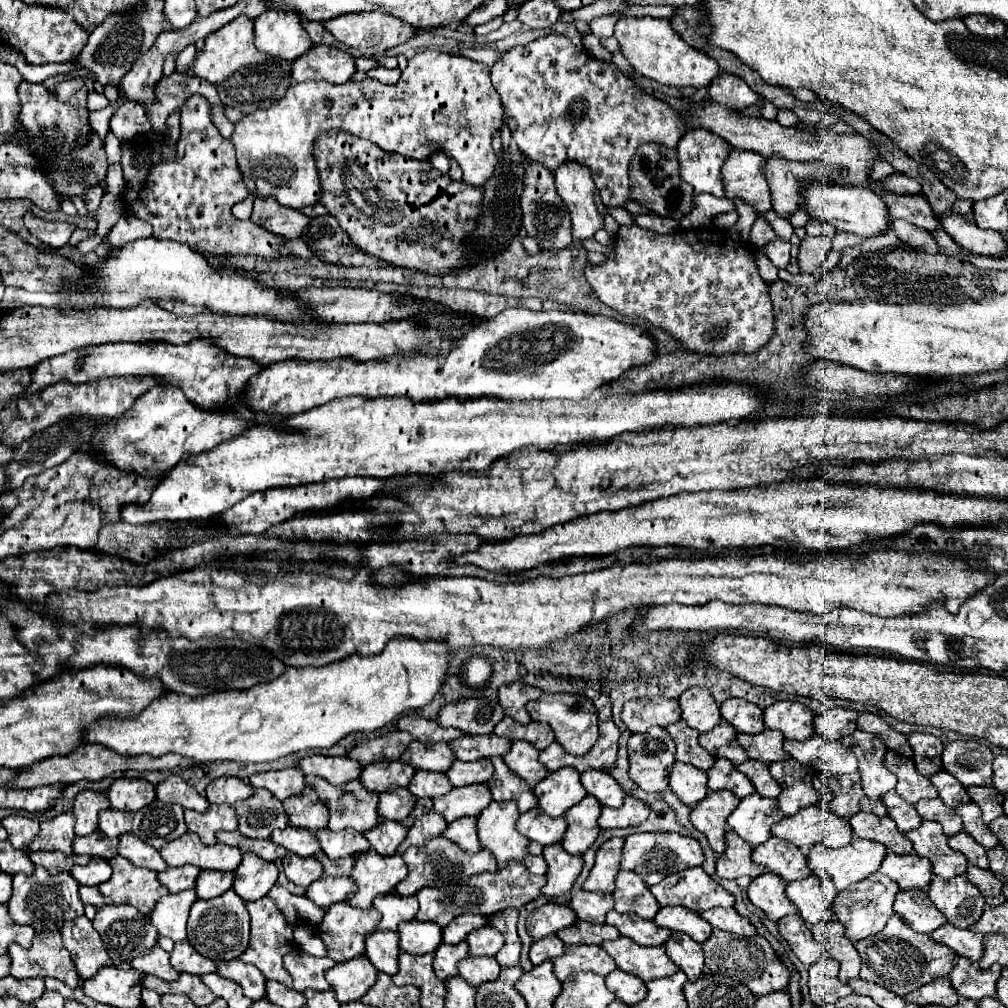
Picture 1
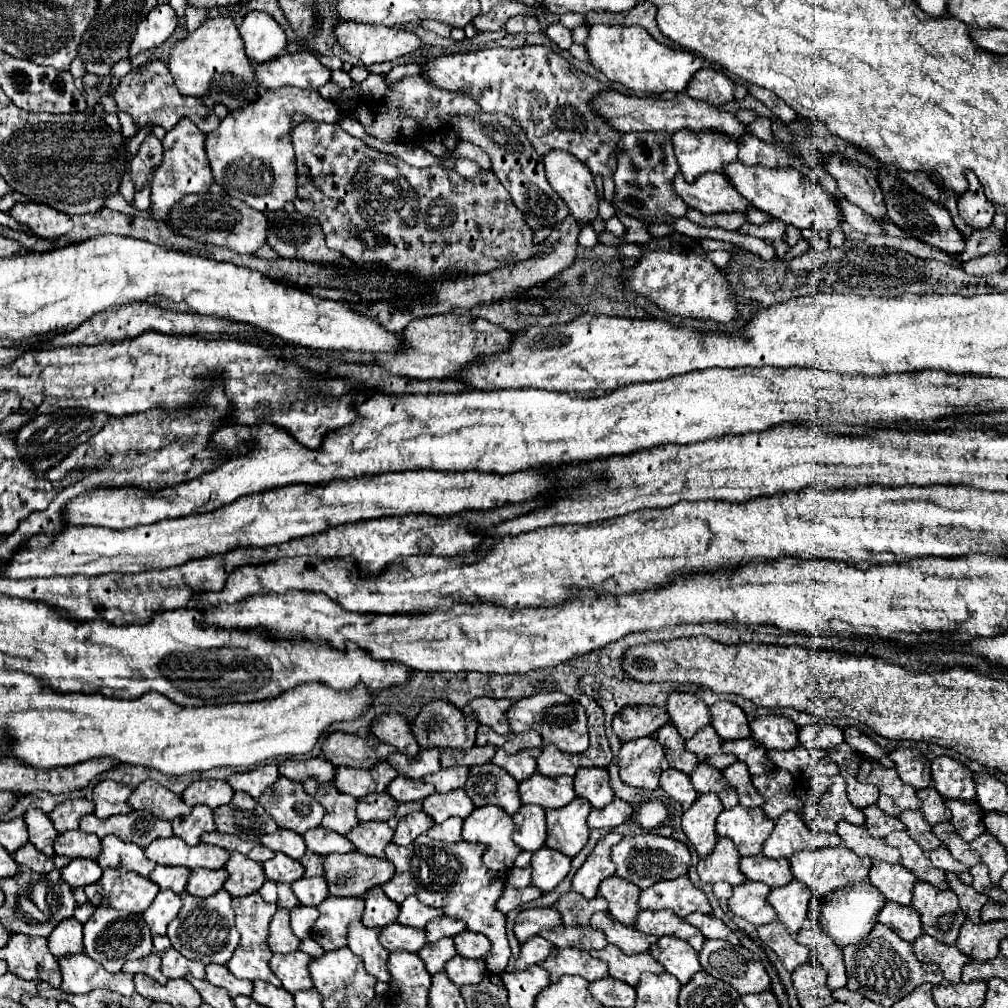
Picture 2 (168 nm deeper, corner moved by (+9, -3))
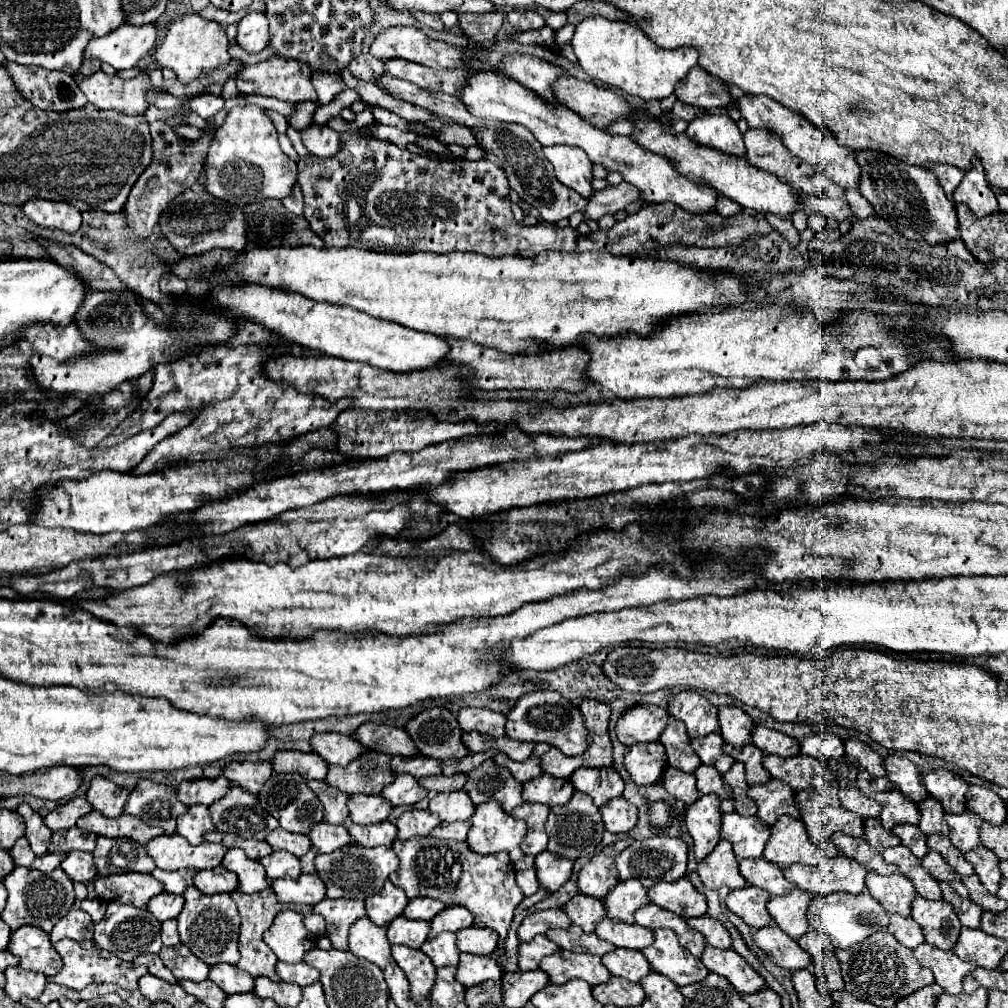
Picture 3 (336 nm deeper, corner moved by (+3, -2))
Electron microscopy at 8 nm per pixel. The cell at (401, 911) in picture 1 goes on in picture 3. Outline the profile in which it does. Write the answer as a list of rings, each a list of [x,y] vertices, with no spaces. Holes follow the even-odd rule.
[[[386,881],[380,893],[366,899],[366,915],[376,925],[388,925],[392,919],[402,915],[406,905],[408,905],[408,897],[404,895],[404,891],[396,887],[392,881]]]

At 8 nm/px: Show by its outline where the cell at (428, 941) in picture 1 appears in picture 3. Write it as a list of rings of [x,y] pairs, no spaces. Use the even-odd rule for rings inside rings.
[[[400,915],[388,925],[388,941],[394,945],[408,945],[420,949],[420,945],[428,939],[428,931],[428,921],[412,921]]]

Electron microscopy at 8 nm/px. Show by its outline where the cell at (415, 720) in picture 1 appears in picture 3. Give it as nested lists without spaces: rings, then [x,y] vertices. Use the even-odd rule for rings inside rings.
[[[364,723],[356,729],[354,737],[366,749],[372,749],[372,751],[380,751],[380,753],[388,753],[388,755],[402,755],[402,757],[414,757],[418,753],[416,745],[410,741],[408,733],[398,727]]]

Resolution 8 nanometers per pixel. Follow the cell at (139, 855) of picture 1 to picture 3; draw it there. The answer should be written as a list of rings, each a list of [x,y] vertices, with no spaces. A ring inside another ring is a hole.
[[[98,837],[96,849],[92,853],[96,865],[96,879],[118,875],[118,873],[152,873],[156,869],[154,861],[148,857],[146,847],[132,839],[110,839]]]

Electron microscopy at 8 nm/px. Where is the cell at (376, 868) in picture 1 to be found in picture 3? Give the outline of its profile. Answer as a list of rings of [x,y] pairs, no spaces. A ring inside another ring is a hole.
[[[350,843],[328,855],[316,855],[314,865],[316,865],[316,875],[326,885],[326,897],[330,899],[368,899],[384,887],[388,875],[398,869],[400,861],[388,847],[368,849],[368,847]]]

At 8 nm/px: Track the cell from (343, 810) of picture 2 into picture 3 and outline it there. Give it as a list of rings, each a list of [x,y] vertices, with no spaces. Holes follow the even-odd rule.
[[[310,779],[306,783],[318,795],[318,799],[320,799],[320,803],[324,807],[326,821],[330,821],[332,825],[342,825],[348,819],[348,805],[346,805],[348,803],[348,795],[346,793],[338,793],[338,789],[332,789],[324,781]]]

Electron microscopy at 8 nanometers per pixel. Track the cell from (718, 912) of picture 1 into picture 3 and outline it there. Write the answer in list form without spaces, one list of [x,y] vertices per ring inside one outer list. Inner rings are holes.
[[[704,915],[704,917],[692,917],[692,919],[688,919],[688,925],[692,929],[700,931],[706,937],[708,945],[718,947],[718,949],[730,949],[732,947],[730,933],[728,933],[728,929],[718,919],[708,917],[708,915]]]

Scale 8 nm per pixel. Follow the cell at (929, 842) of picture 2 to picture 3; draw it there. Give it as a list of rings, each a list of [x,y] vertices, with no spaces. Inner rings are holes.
[[[896,825],[896,829],[892,829],[892,833],[896,833],[902,841],[902,845],[906,845],[914,857],[922,859],[930,849],[926,845],[926,837],[924,833],[920,833],[920,829],[916,829],[916,825]]]

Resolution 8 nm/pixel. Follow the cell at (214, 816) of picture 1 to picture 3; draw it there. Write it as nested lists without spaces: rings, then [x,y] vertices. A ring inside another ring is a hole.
[[[190,805],[184,815],[178,817],[178,827],[176,833],[186,837],[192,845],[202,843],[202,835],[206,831],[212,831],[214,825],[210,821],[210,813],[206,805]]]

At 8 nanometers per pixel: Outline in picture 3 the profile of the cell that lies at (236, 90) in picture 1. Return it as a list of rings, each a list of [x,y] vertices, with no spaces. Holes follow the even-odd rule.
[[[200,15],[176,17],[164,27],[164,39],[158,43],[152,57],[158,69],[172,69],[180,81],[194,81],[208,67],[224,65],[230,59],[228,37],[218,23],[208,21]]]

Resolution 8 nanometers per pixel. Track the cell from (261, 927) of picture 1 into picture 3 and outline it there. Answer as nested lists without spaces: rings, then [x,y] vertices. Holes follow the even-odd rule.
[[[270,887],[260,891],[260,893],[252,893],[252,895],[236,891],[236,893],[232,893],[232,899],[234,899],[234,903],[238,907],[238,913],[240,913],[240,919],[242,919],[242,923],[240,923],[240,939],[238,939],[240,961],[238,961],[236,967],[240,967],[242,971],[248,971],[254,979],[256,977],[268,977],[272,981],[280,981],[280,977],[274,971],[274,967],[278,963],[278,957],[264,943],[264,933],[270,929],[276,913],[280,913],[284,907],[276,901],[276,895],[274,895],[274,891]]]

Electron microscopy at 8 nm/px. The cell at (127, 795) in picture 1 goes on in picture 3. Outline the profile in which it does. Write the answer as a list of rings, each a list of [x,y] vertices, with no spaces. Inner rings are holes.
[[[96,775],[90,781],[90,789],[86,793],[88,803],[92,805],[92,809],[104,813],[106,817],[118,817],[124,809],[124,803],[128,799],[128,791],[114,785],[110,779]]]

